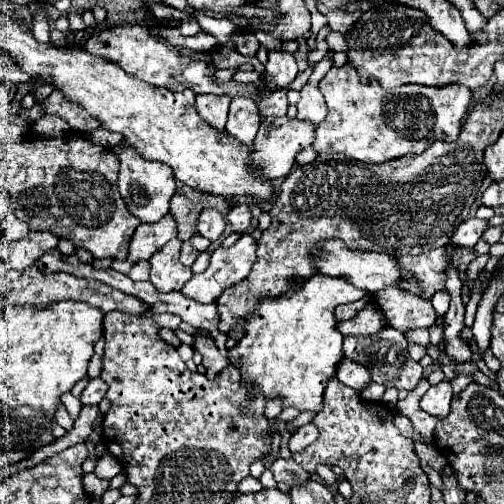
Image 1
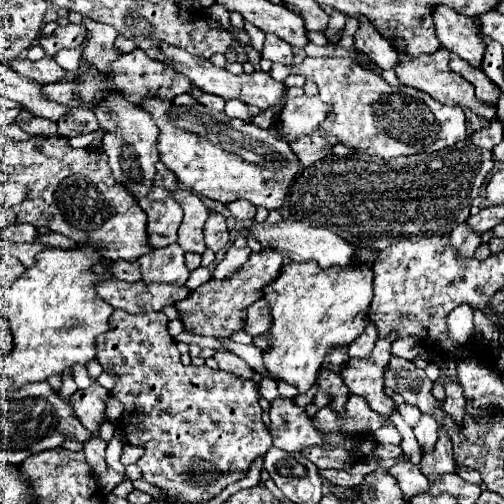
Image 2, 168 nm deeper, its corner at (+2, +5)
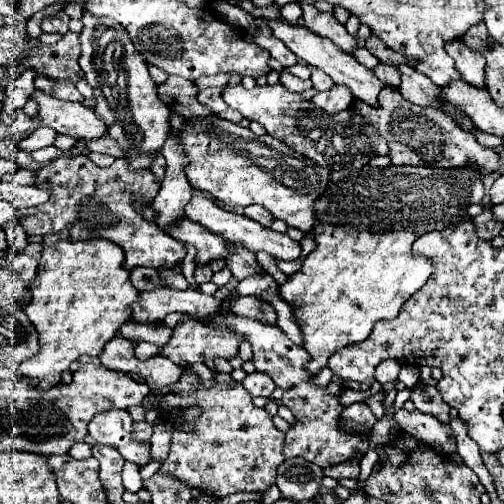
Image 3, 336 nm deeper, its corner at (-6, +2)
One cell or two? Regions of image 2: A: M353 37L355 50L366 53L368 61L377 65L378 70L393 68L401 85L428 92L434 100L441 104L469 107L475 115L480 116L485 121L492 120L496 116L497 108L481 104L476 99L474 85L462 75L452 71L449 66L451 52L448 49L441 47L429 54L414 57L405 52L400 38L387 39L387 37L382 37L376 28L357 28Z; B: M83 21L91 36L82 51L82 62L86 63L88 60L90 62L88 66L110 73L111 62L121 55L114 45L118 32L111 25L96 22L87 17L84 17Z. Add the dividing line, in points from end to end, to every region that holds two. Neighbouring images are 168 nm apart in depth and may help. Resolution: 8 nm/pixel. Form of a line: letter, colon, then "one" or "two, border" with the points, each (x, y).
A: two, border (389, 39), (389, 44), (397, 54), (394, 68)
B: one

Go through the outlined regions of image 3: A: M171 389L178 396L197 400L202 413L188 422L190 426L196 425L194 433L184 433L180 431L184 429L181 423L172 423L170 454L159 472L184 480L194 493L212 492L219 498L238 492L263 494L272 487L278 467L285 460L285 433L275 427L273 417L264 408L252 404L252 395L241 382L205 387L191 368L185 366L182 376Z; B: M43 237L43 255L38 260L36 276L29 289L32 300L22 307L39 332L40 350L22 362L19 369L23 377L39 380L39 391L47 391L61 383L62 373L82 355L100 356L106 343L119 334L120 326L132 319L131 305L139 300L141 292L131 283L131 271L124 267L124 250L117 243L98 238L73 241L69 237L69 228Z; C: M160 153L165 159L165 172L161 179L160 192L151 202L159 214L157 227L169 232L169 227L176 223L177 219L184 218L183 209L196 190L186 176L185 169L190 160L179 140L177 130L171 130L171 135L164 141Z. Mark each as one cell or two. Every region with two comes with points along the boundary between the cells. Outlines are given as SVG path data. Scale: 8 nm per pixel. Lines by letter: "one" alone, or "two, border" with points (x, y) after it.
A: one
B: one
C: one

